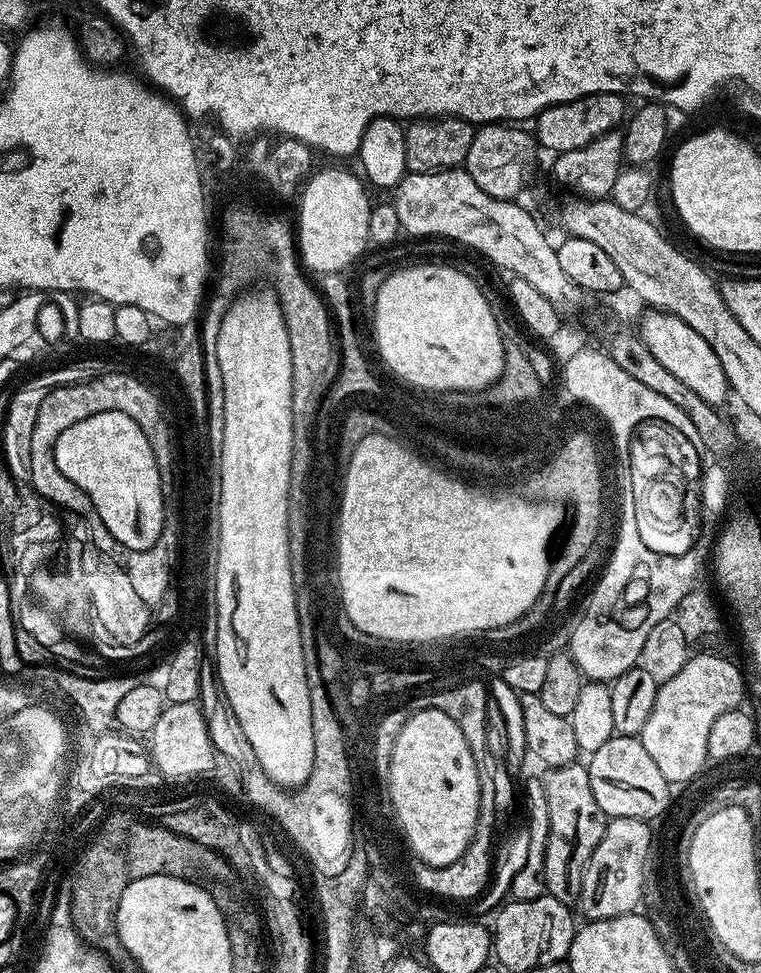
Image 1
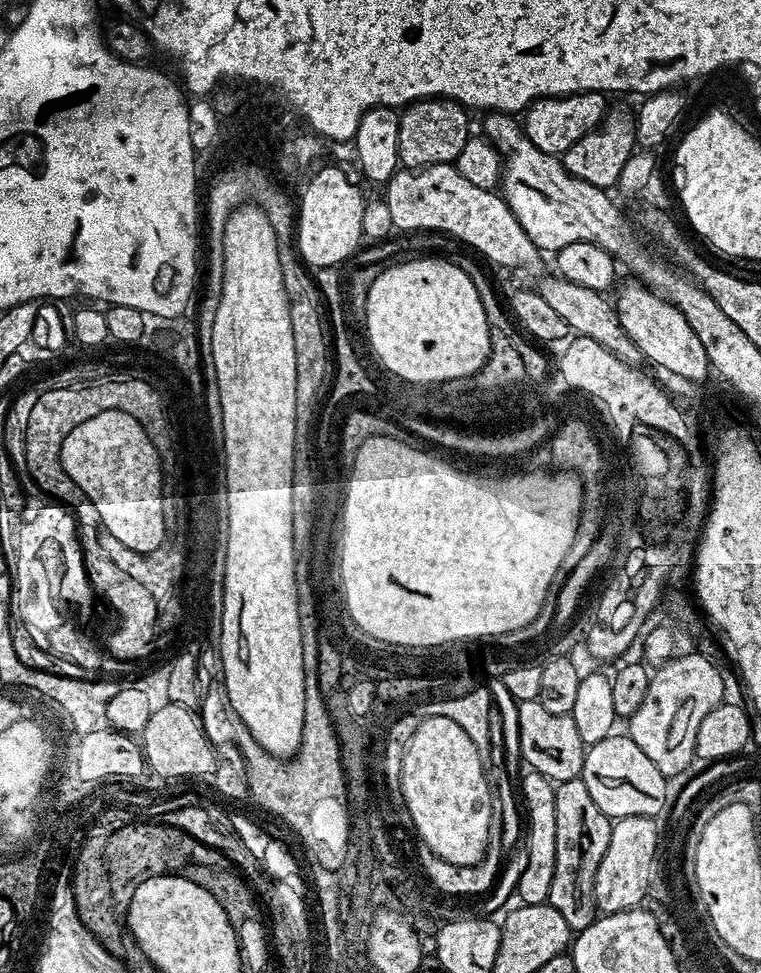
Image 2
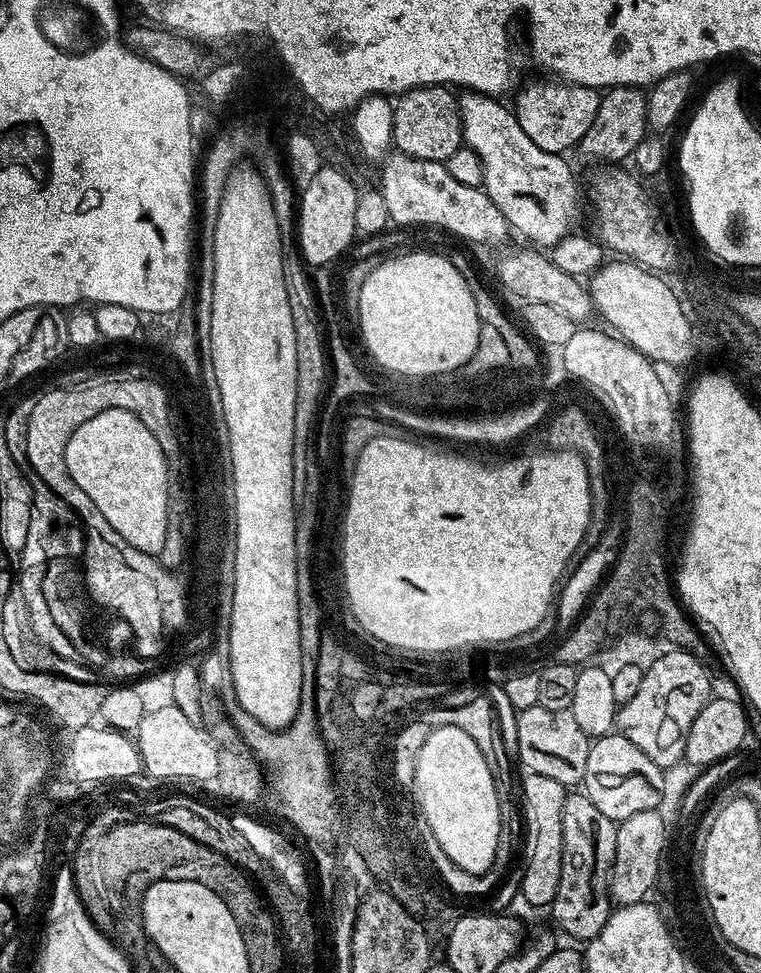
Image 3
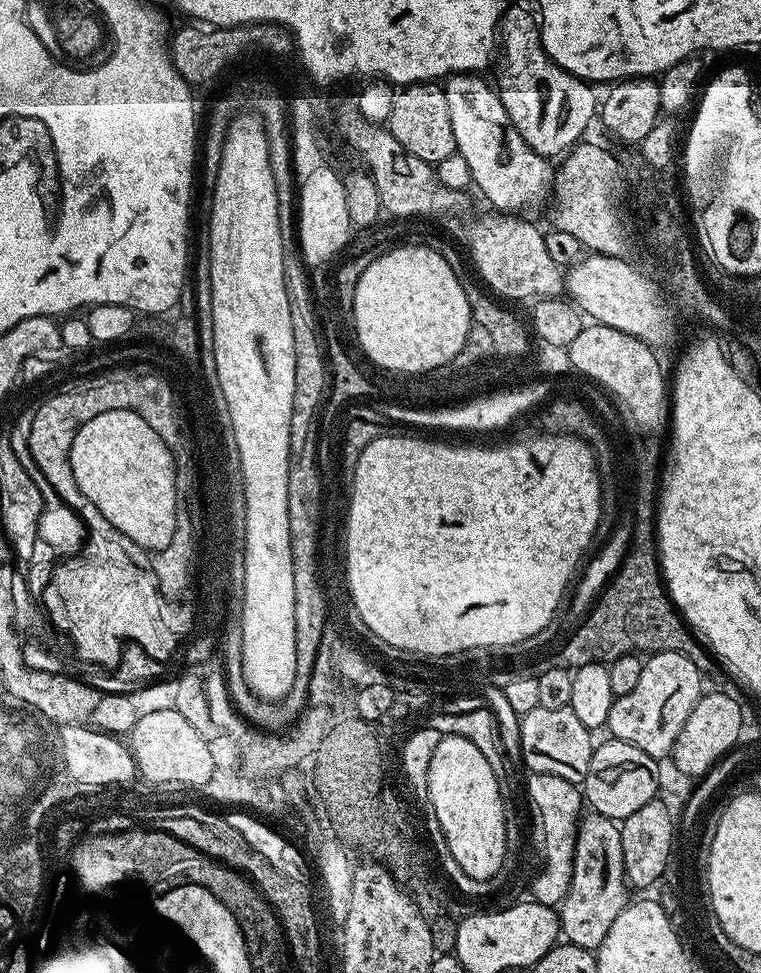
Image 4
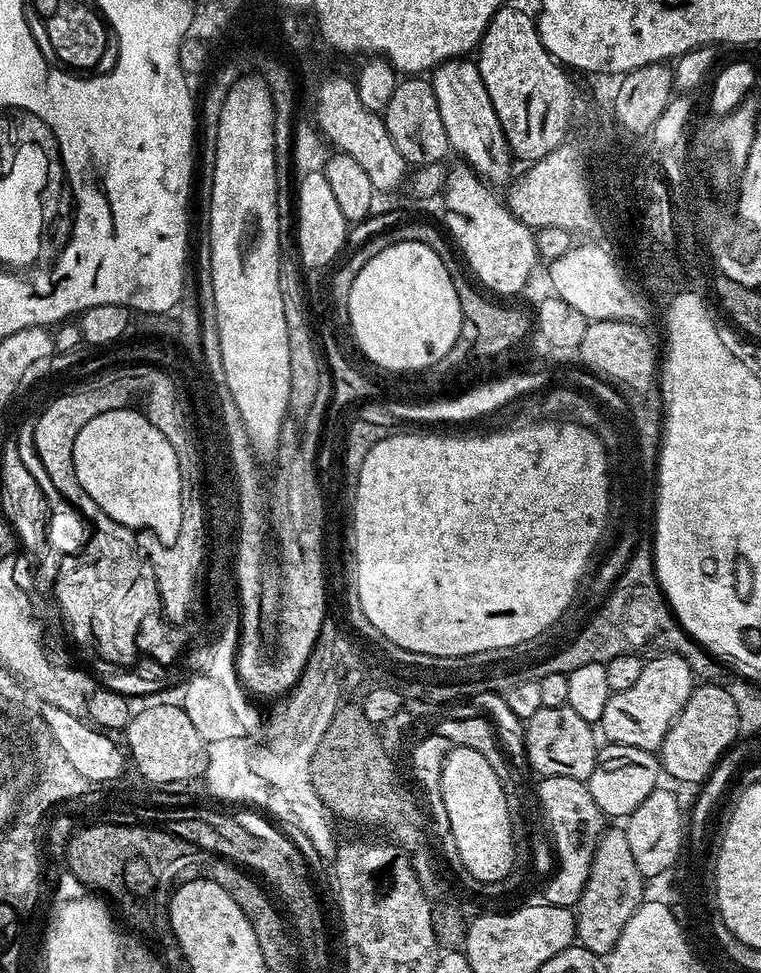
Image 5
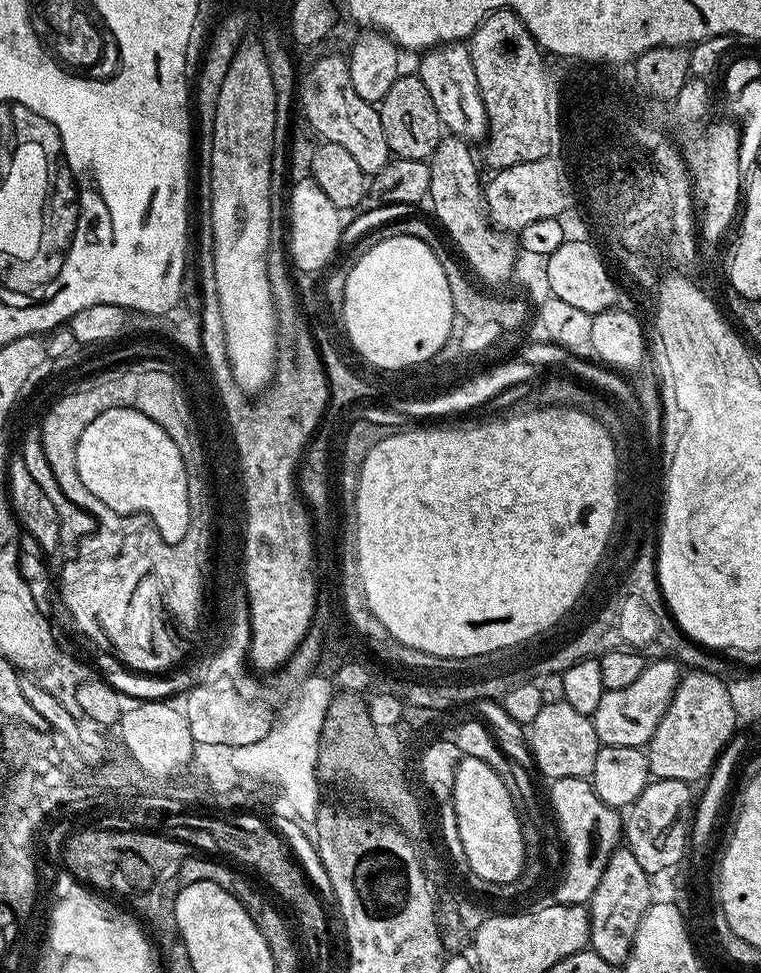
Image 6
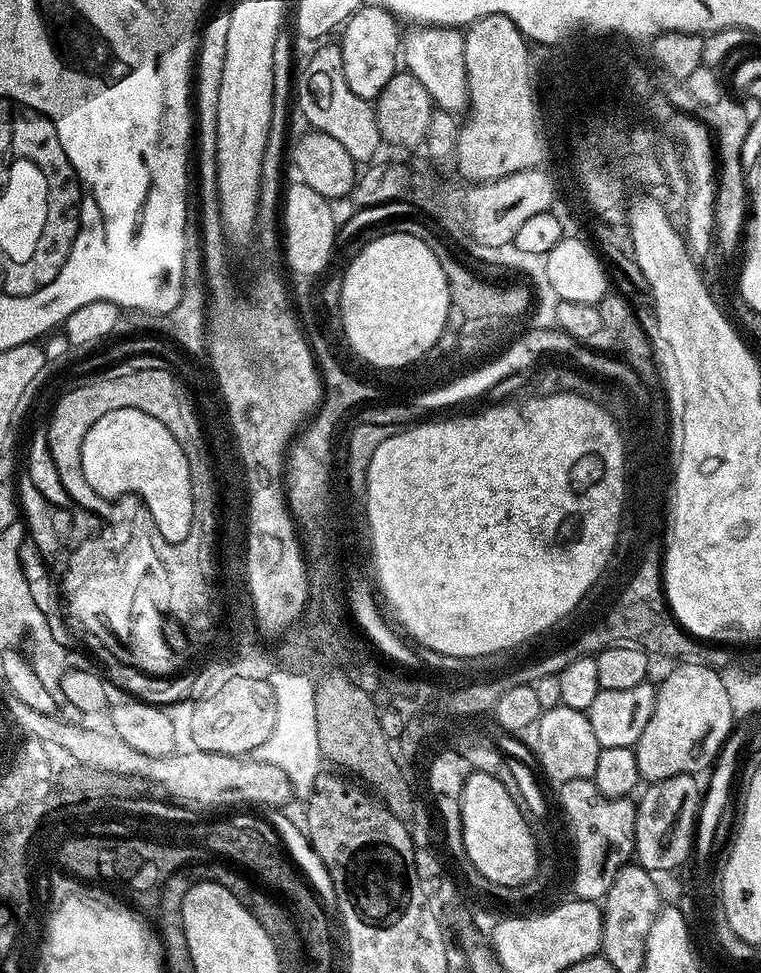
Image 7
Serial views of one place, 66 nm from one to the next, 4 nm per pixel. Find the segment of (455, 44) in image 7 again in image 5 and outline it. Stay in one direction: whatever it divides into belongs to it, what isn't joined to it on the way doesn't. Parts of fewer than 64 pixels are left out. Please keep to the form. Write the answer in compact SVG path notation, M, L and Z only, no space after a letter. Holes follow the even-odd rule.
M472 58L444 60L431 69L430 83L434 98L438 98L438 110L442 114L442 126L446 126L449 149L457 152L463 163L471 164L477 176L489 185L507 185L514 176L514 157L498 122L498 114L490 102L490 94L486 94L479 63Z

